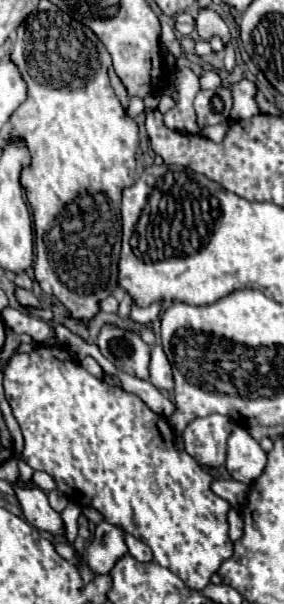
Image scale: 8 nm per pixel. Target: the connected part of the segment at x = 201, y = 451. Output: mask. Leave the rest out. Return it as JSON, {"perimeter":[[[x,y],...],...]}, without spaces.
{"perimeter":[[[211,414],[205,418],[191,420],[181,432],[183,450],[205,468],[219,468],[225,464],[227,438],[233,430],[229,416]]]}

